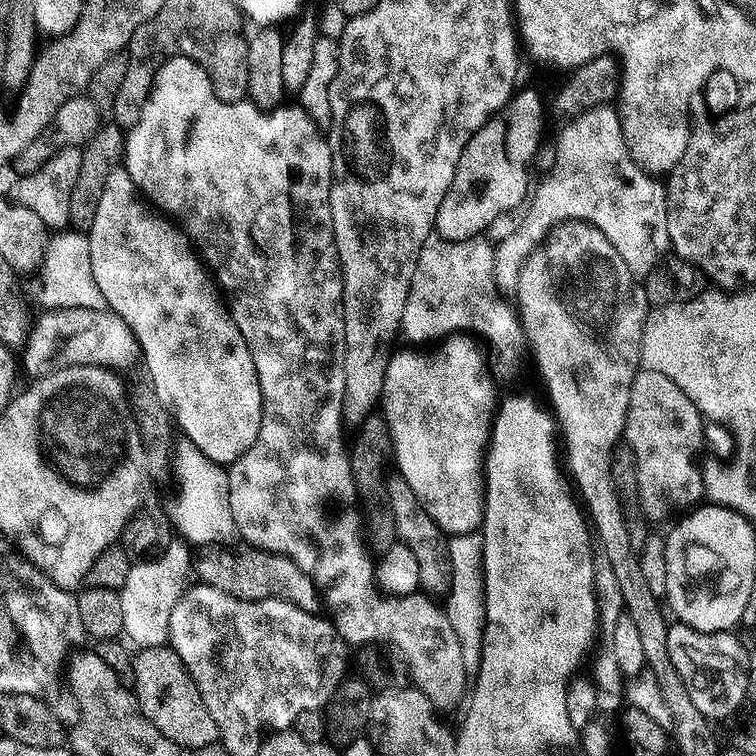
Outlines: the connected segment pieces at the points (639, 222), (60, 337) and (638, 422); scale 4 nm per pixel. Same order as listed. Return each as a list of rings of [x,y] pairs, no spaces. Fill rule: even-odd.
[[[615,107],[595,108],[582,114],[559,129],[560,141],[556,144],[556,173],[549,180],[535,185],[527,205],[528,213],[522,218],[518,230],[509,234],[505,240],[495,245],[494,268],[496,289],[501,296],[512,298],[516,295],[516,283],[520,277],[520,267],[532,251],[544,243],[553,230],[561,222],[585,220],[610,238],[610,242],[626,258],[633,277],[647,278],[656,271],[658,265],[669,255],[668,243],[668,193],[665,185],[657,177],[643,172],[632,161],[624,147],[624,138],[620,131],[620,113]]]
[[[58,308],[49,311],[48,316],[44,316],[40,321],[38,319],[31,327],[27,338],[27,343],[22,348],[22,368],[29,372],[29,377],[39,378],[45,376],[47,372],[52,371],[54,361],[52,356],[57,356],[57,361],[67,362],[68,364],[101,364],[104,368],[113,370],[125,370],[132,363],[141,359],[140,344],[136,340],[135,334],[126,326],[126,322],[115,312],[111,310],[101,310],[99,308]]]
[[[641,367],[634,378],[634,386],[630,386],[630,406],[623,439],[636,459],[640,510],[649,522],[664,520],[672,515],[675,517],[691,509],[705,495],[706,476],[705,473],[700,473],[699,460],[700,451],[704,448],[704,424],[706,425],[706,420],[700,415],[698,406],[694,406],[694,402],[686,398],[683,390],[670,382],[670,378],[666,378],[666,374]]]

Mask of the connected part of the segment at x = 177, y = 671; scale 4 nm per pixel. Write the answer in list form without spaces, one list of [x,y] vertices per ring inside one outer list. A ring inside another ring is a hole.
[[[172,647],[139,649],[132,665],[138,706],[142,714],[146,714],[146,718],[150,718],[150,722],[154,722],[154,726],[158,726],[158,730],[170,738],[170,742],[183,748],[197,749],[213,747],[219,741],[220,731],[206,710],[206,702],[202,702],[202,694],[194,678],[190,678],[182,658],[178,658]]]

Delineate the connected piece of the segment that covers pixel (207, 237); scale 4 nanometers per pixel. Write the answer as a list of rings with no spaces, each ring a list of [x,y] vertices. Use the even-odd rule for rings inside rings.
[[[169,56],[158,70],[156,85],[148,96],[146,106],[142,110],[142,118],[136,125],[127,129],[124,141],[124,158],[122,166],[136,183],[136,191],[149,205],[155,206],[163,215],[171,218],[183,228],[184,233],[192,241],[197,253],[210,269],[217,285],[226,293],[230,301],[230,315],[236,323],[236,329],[242,334],[250,354],[254,358],[254,366],[258,374],[258,382],[262,390],[262,426],[258,430],[258,438],[250,450],[241,454],[227,469],[228,493],[230,494],[230,514],[234,514],[236,531],[251,547],[261,548],[274,554],[282,554],[290,558],[319,588],[323,603],[329,608],[330,619],[336,626],[336,632],[344,637],[349,645],[372,646],[379,642],[384,646],[397,649],[408,663],[410,680],[415,687],[427,694],[437,709],[452,708],[466,696],[470,677],[466,674],[466,666],[462,662],[462,646],[458,646],[458,638],[454,634],[454,626],[450,626],[450,618],[443,607],[440,608],[435,599],[411,592],[408,596],[389,596],[378,587],[374,575],[374,556],[366,539],[366,528],[362,523],[362,501],[356,489],[356,479],[352,477],[352,458],[350,448],[344,445],[344,387],[346,386],[346,370],[344,369],[344,273],[341,271],[340,250],[336,245],[336,234],[332,225],[330,210],[330,194],[332,193],[332,151],[328,149],[325,133],[319,130],[307,111],[301,106],[281,106],[262,110],[257,104],[247,99],[231,104],[216,97],[206,70],[189,56]]]

